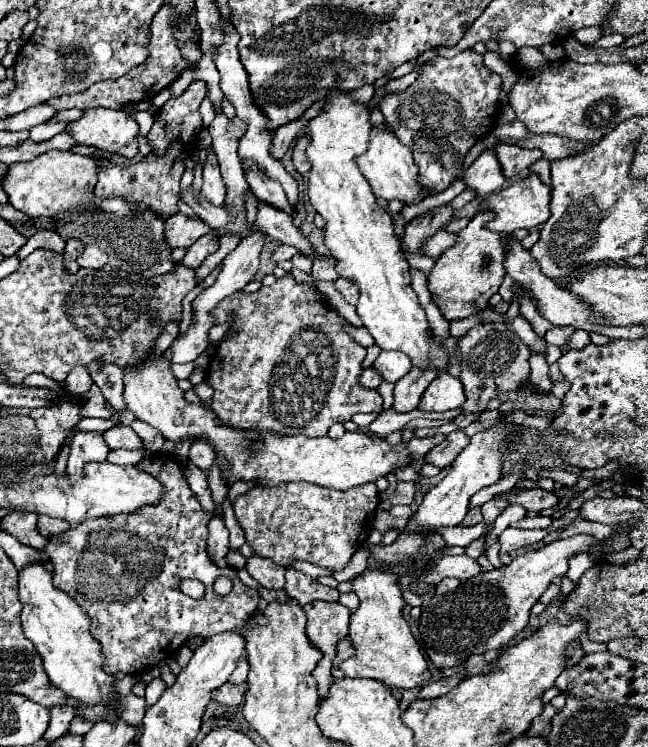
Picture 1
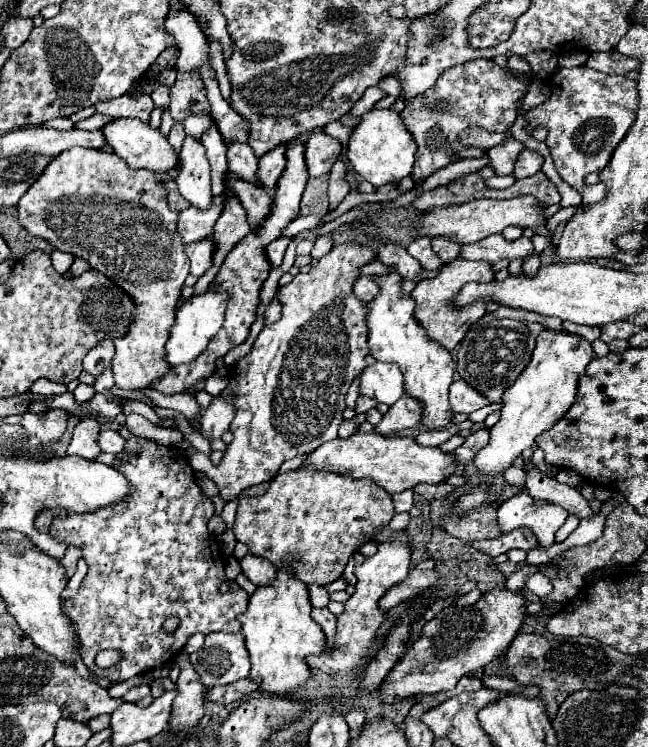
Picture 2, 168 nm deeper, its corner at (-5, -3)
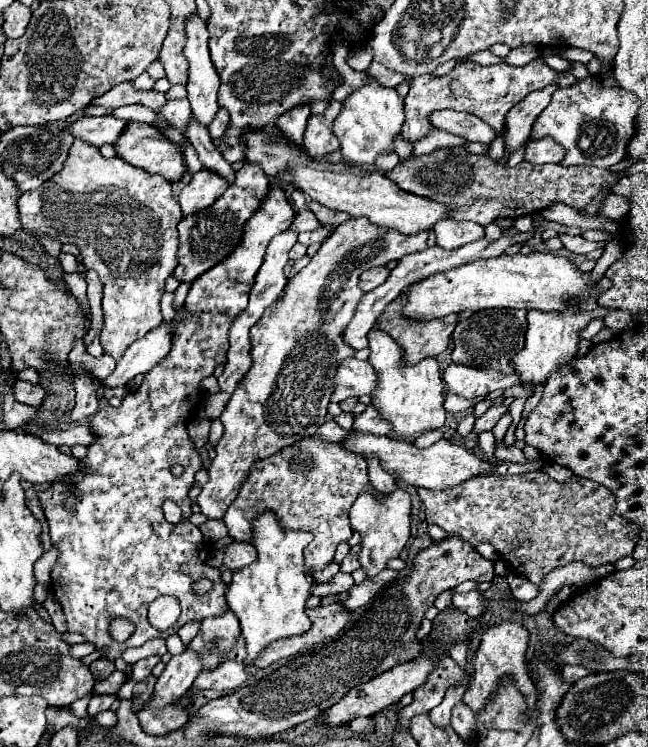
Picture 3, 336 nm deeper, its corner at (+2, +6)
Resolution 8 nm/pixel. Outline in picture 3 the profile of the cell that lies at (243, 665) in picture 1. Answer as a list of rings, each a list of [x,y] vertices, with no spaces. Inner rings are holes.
[[[227,611],[219,617],[203,619],[201,631],[191,641],[189,647],[193,651],[197,651],[197,655],[203,661],[203,667],[211,669],[219,663],[221,653],[225,653],[225,649],[233,647],[239,633],[241,633],[241,629],[239,629],[239,621],[237,621],[235,613]]]

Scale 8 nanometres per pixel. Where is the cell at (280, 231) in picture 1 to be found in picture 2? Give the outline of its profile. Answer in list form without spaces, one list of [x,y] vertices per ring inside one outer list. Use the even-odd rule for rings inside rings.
[[[236,178],[236,194],[240,194],[240,202],[248,210],[248,222],[252,228],[260,228],[264,218],[270,216],[272,210],[272,196],[260,186],[252,186],[240,178]]]

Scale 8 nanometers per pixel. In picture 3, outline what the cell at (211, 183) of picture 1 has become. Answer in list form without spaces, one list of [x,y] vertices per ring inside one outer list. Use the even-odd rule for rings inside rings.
[[[193,13],[191,17],[185,19],[185,33],[187,33],[187,43],[185,43],[185,59],[189,63],[189,79],[187,79],[187,99],[191,103],[193,115],[197,121],[201,121],[201,125],[209,125],[209,121],[213,121],[219,105],[217,105],[217,91],[219,91],[219,77],[217,71],[213,69],[213,63],[209,59],[209,47],[207,47],[207,27],[205,21],[199,17],[199,13]]]

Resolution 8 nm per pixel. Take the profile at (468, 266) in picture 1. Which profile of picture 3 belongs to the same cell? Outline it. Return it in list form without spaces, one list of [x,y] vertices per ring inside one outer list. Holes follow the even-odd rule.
[[[397,297],[393,303],[389,303],[385,309],[383,309],[383,313],[377,317],[377,321],[375,321],[375,329],[381,329],[381,331],[385,331],[385,333],[389,333],[395,341],[397,341],[397,345],[401,347],[401,353],[403,353],[403,367],[407,367],[407,365],[415,365],[417,361],[421,361],[421,359],[425,359],[425,357],[437,357],[439,353],[443,353],[445,349],[447,349],[447,345],[449,345],[449,339],[451,339],[451,333],[453,333],[453,329],[455,329],[455,325],[457,325],[457,315],[449,315],[449,317],[443,317],[441,321],[409,321],[409,319],[405,319],[405,317],[401,317],[399,315],[399,311],[401,311],[401,305],[403,305],[403,299],[401,297]]]

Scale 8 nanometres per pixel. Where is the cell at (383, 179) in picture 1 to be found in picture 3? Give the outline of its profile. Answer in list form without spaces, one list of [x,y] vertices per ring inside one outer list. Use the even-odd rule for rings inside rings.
[[[371,77],[369,83],[361,85],[357,91],[353,91],[345,101],[343,107],[333,121],[333,133],[341,143],[341,153],[347,163],[353,165],[371,165],[375,163],[377,155],[393,151],[393,139],[401,131],[405,121],[403,115],[403,99],[397,95],[395,89],[383,87],[377,83],[375,77]]]

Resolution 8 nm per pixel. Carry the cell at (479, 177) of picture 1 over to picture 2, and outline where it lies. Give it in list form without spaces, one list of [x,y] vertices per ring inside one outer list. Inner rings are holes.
[[[510,136],[506,142],[488,150],[488,158],[490,158],[488,166],[494,170],[496,176],[512,174],[512,166],[516,162],[516,154],[520,154],[520,148],[524,148],[524,144]]]

